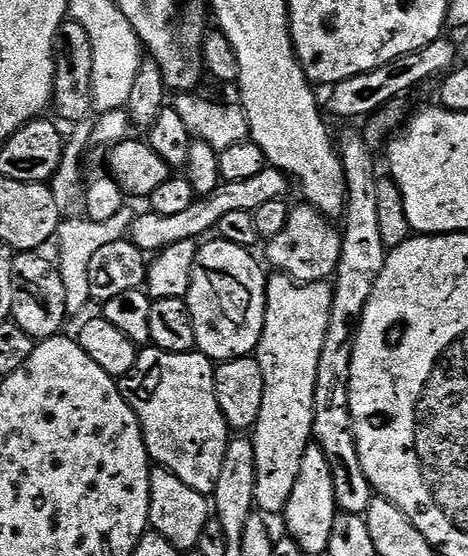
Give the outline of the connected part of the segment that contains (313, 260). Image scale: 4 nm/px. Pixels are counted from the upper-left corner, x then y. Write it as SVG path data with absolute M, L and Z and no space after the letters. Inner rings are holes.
M299 203L296 209L294 206L288 212L285 227L266 242L266 264L271 264L272 270L292 277L294 281L327 281L334 278L337 263L341 259L343 239L340 230L331 225L334 224L318 213L312 205Z

